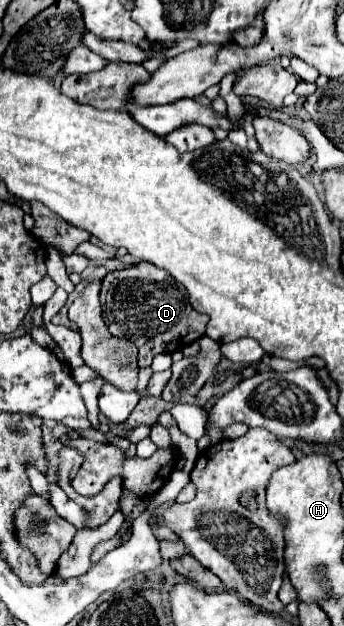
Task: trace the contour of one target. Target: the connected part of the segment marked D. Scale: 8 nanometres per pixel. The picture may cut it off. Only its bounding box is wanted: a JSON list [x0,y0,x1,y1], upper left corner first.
[101,262,209,368]

